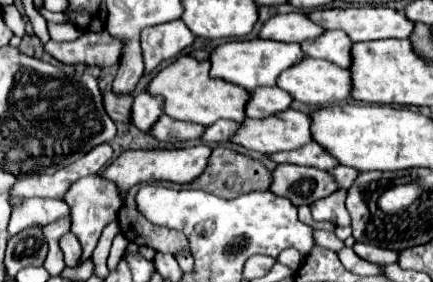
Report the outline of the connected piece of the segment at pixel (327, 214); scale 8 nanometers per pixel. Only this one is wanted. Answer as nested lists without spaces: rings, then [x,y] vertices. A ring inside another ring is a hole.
[[[339,188],[337,192],[329,194],[327,198],[313,202],[311,204],[313,218],[315,220],[329,220],[337,226],[349,226],[351,218],[349,218],[349,212],[345,208],[345,198],[347,198],[347,190]]]

